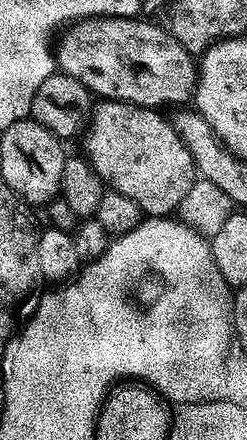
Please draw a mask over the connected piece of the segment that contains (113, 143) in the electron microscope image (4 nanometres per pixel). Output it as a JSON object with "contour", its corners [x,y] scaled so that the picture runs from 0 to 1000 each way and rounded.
{"contour":[[[401,227],[372,252],[372,273],[344,300],[344,355],[364,375],[409,398],[417,414],[457,436],[518,443],[534,461],[575,473],[579,486],[615,493],[664,493],[700,486],[725,461],[777,434],[794,409],[785,364],[745,334],[729,307],[704,295],[684,273],[656,268],[660,259],[636,248],[587,248],[563,239],[522,239],[498,230]]]}

